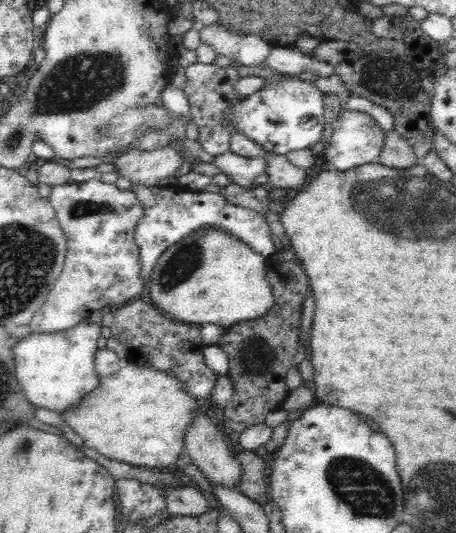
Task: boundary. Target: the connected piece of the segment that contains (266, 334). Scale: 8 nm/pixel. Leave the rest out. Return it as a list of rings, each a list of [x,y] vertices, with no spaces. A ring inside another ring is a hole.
[[[284,244],[282,250],[276,250],[276,254],[266,258],[265,278],[274,296],[271,309],[264,316],[225,327],[222,336],[215,342],[226,355],[226,375],[234,389],[230,400],[223,408],[224,426],[236,433],[262,423],[270,412],[279,409],[289,394],[285,382],[286,374],[295,363],[292,360],[296,352],[294,336],[298,334],[300,314],[308,292],[306,274],[302,272],[302,268],[298,268],[294,252]],[[294,322],[296,322],[296,334],[294,334]]]

